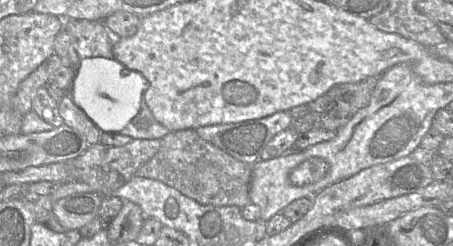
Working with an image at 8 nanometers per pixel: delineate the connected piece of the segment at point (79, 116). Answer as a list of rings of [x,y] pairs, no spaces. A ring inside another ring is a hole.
[[[65,95],[58,104],[58,109],[64,124],[79,131],[89,145],[98,144],[102,131],[100,128],[79,108],[70,95]]]

